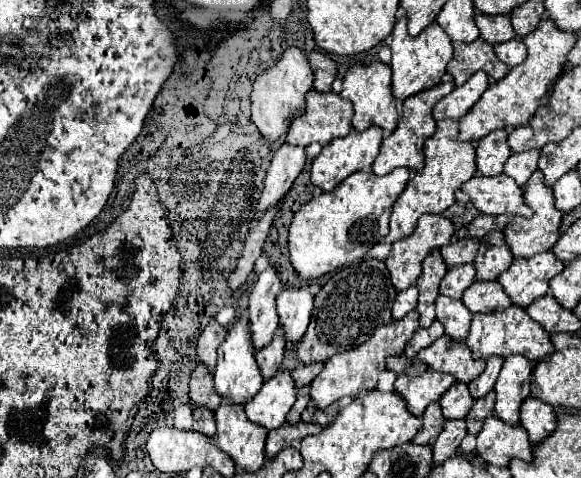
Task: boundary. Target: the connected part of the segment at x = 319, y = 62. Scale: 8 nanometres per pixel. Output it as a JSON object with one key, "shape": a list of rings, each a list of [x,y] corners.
{"shape":[[[313,49],[309,53],[309,65],[315,73],[313,87],[317,91],[331,91],[331,83],[337,77],[337,63],[321,49]]]}

